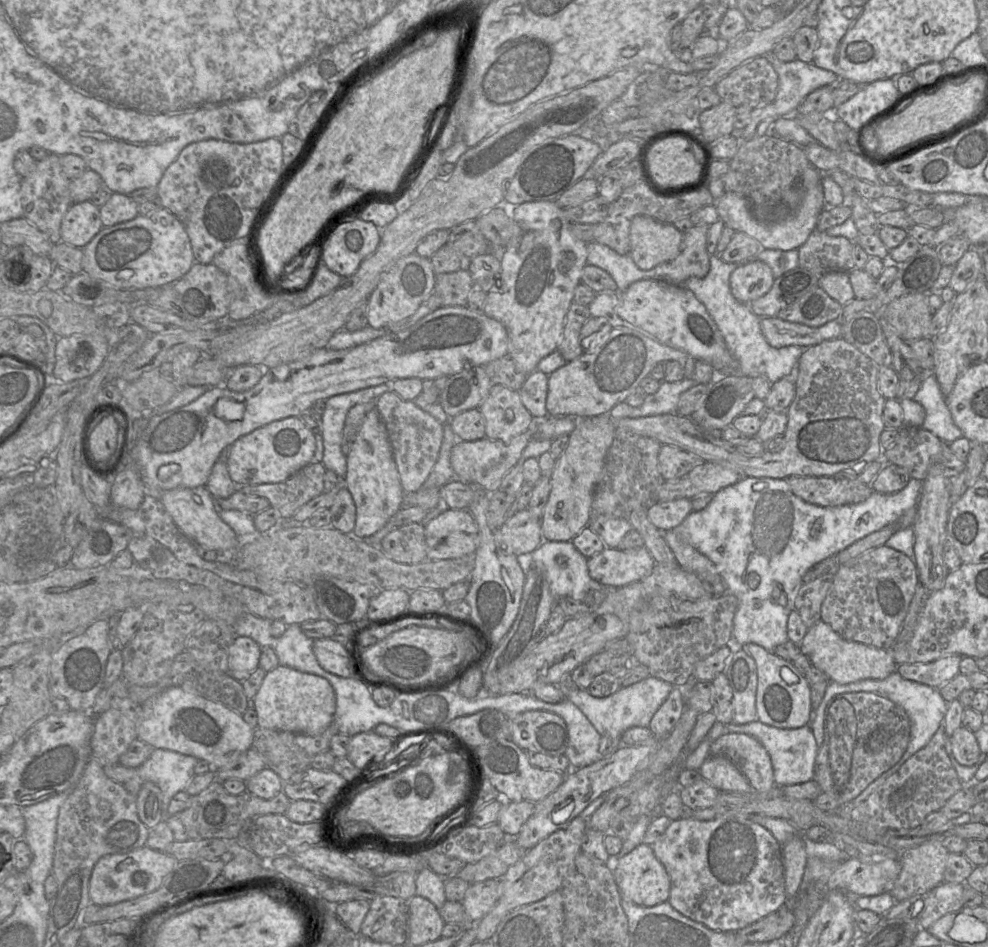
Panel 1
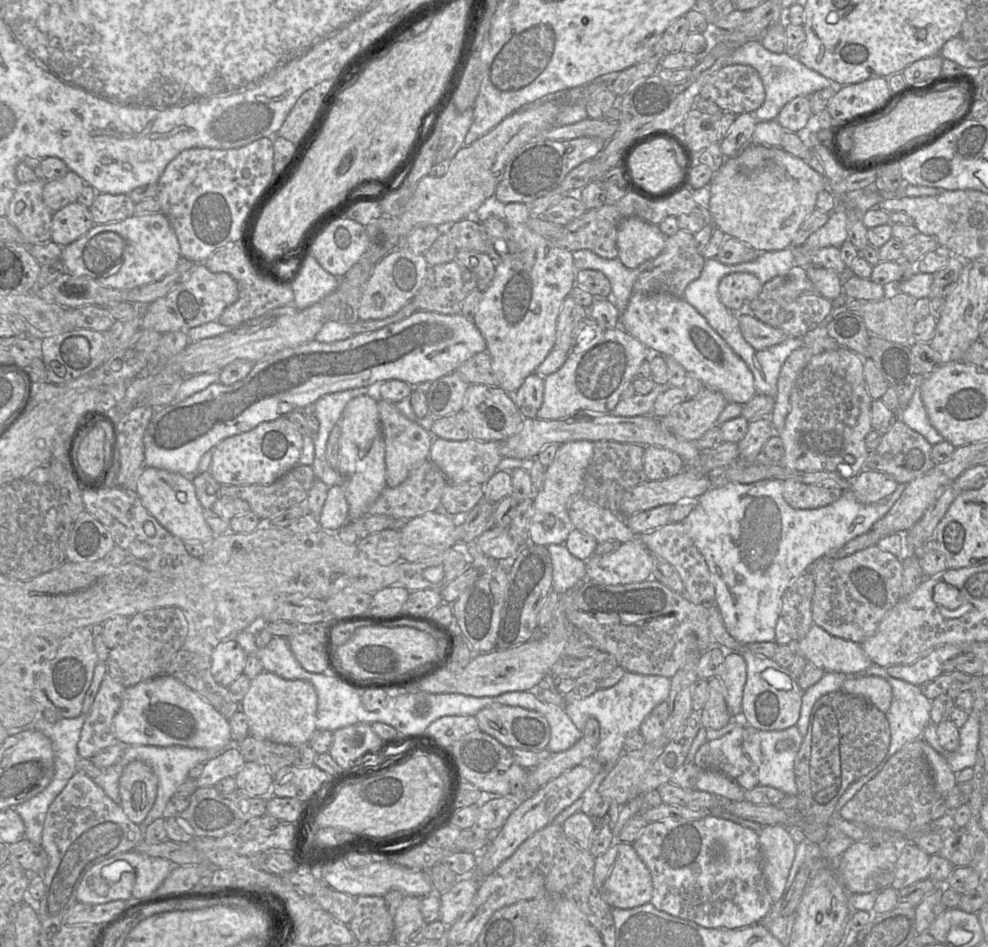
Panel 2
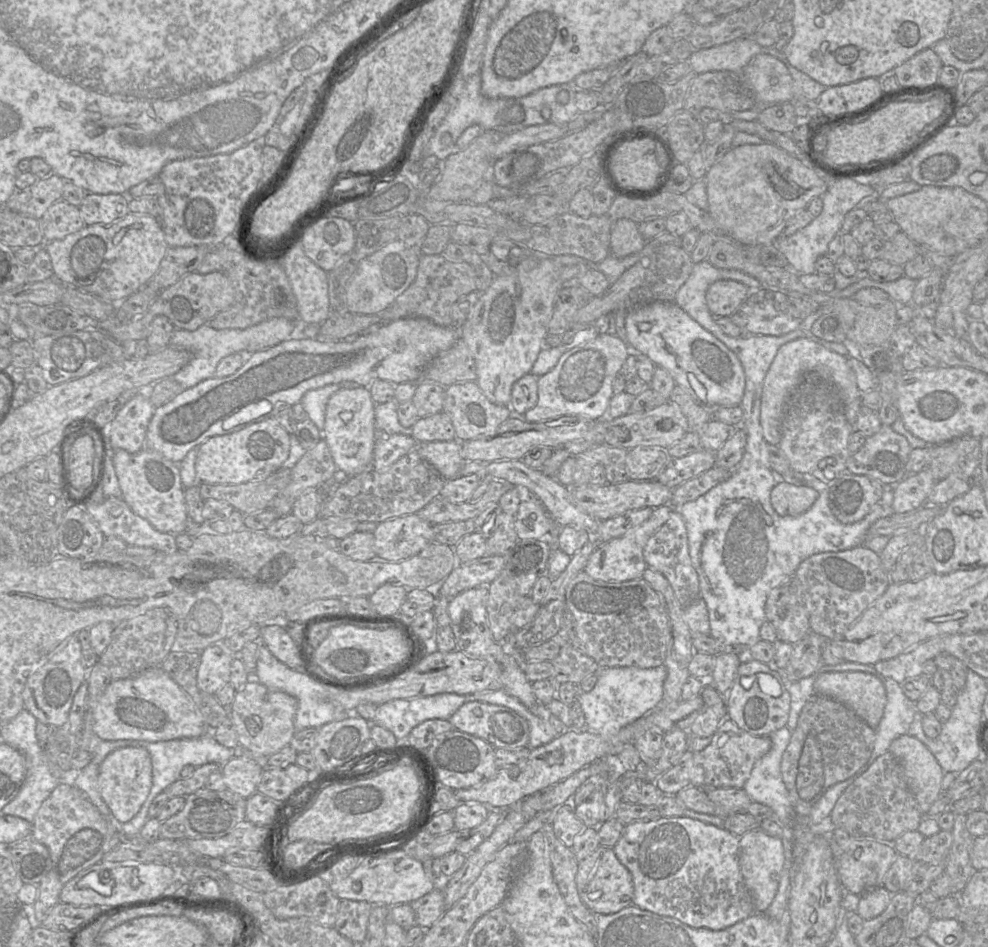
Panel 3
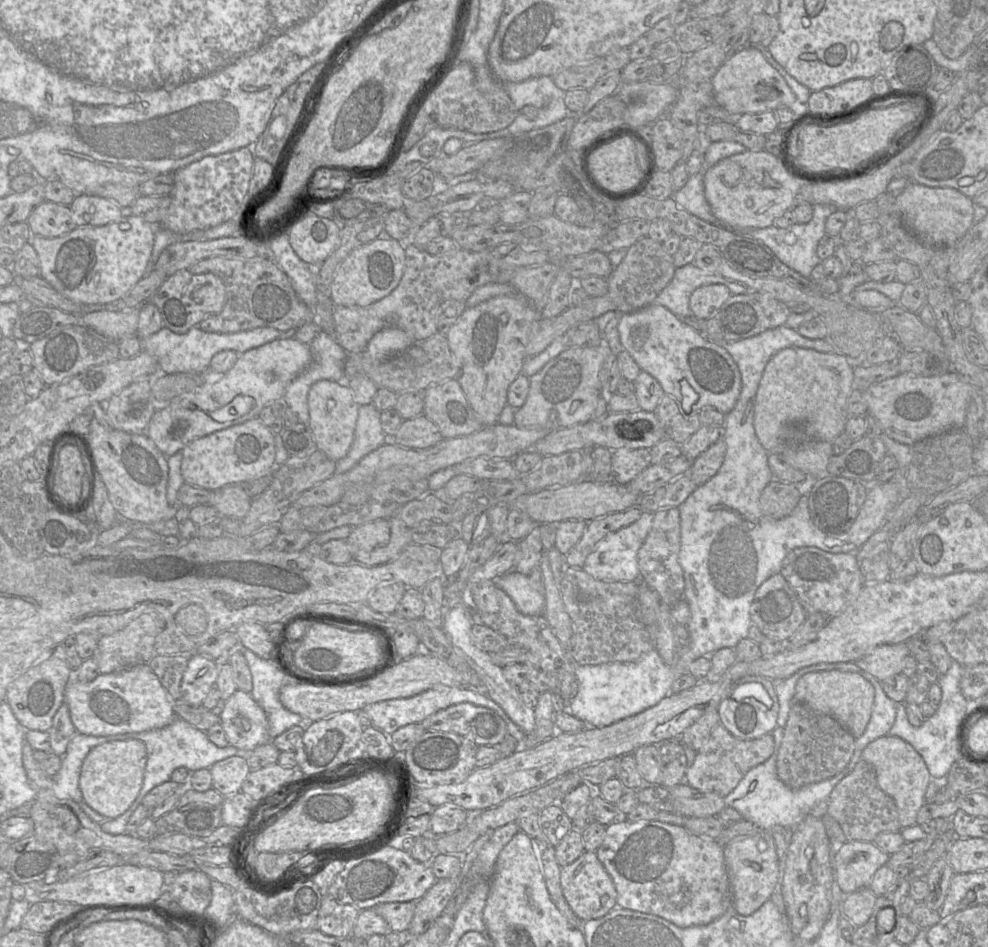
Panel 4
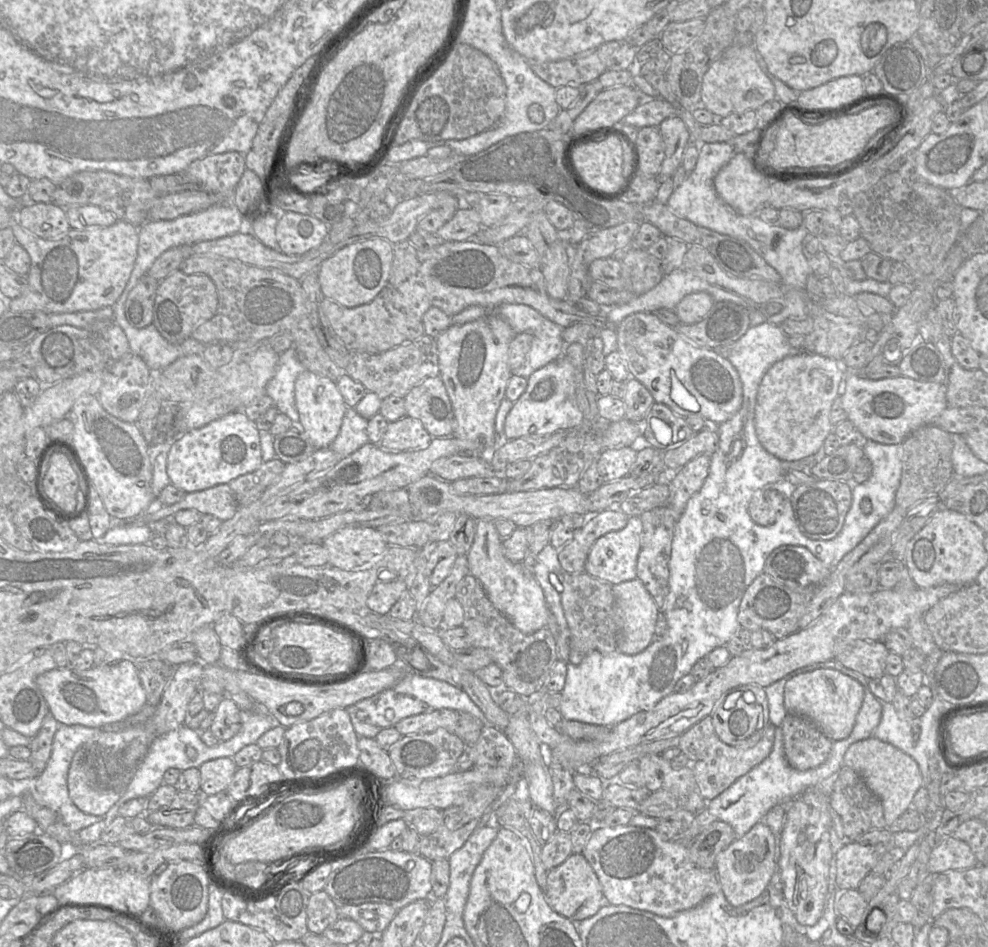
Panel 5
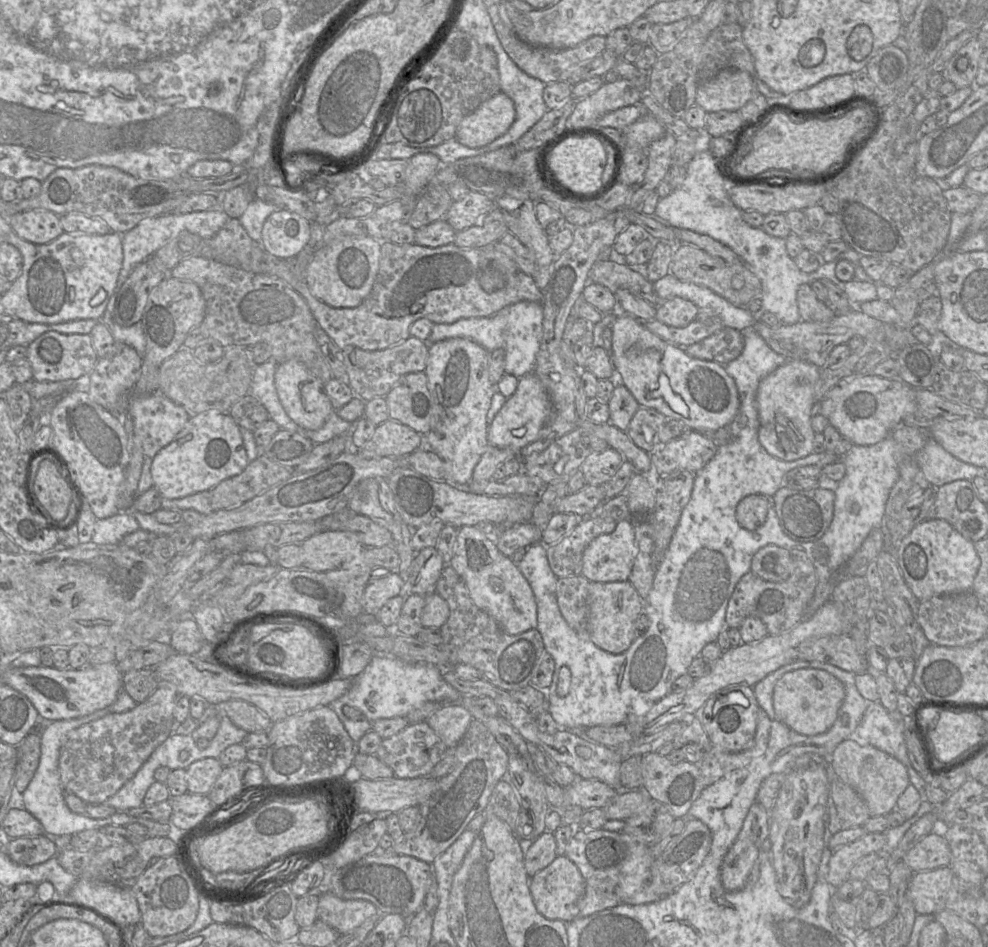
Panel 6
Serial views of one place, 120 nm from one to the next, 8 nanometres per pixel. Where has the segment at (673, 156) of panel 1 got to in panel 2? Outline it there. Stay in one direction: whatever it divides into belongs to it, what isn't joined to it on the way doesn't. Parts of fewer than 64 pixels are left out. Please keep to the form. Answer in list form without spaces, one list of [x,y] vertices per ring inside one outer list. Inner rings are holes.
[[[663,138],[646,141],[631,148],[622,166],[634,186],[653,192],[675,184],[681,174],[671,144]]]

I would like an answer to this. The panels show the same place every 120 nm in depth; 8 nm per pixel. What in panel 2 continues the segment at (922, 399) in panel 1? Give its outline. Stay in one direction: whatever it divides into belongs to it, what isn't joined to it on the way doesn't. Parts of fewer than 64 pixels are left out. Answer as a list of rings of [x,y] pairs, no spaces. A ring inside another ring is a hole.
[[[919,387],[915,390],[908,405],[901,411],[901,420],[908,427],[923,435],[932,445],[945,441],[929,420]]]

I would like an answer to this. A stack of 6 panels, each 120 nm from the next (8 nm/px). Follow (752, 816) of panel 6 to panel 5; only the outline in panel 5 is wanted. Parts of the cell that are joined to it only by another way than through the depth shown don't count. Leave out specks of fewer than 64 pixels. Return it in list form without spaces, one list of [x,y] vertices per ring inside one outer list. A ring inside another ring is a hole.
[[[764,821],[756,823],[741,838],[722,850],[714,865],[723,894],[733,907],[743,906],[759,897],[771,884],[777,869],[775,839]]]

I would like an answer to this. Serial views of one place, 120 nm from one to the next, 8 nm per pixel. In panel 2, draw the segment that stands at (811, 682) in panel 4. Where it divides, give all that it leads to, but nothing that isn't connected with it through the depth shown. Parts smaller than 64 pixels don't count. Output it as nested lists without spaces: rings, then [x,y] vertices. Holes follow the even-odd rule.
[[[881,677],[848,678],[842,683],[841,691],[865,698],[885,714],[890,709],[892,687]]]

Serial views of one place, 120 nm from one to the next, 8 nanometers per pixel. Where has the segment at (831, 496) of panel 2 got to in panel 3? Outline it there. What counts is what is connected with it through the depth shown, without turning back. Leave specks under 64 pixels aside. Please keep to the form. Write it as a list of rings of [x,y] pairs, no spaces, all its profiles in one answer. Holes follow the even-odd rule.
[[[782,480],[770,493],[770,502],[780,516],[796,516],[807,511],[817,500],[819,492],[803,483]]]

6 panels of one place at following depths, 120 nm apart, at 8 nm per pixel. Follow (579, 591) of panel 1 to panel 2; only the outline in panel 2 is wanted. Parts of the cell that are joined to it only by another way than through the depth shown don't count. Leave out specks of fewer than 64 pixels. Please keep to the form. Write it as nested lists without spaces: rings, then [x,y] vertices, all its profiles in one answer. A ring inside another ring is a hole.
[[[549,544],[554,589],[563,594],[586,578],[586,562],[572,555],[565,544]]]

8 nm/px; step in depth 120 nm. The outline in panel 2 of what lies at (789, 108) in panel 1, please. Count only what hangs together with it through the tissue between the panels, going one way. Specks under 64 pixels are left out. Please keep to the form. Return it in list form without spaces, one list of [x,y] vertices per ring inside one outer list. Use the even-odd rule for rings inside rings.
[[[751,39],[737,47],[731,55],[731,64],[749,65],[755,68],[765,88],[763,104],[753,112],[758,122],[774,120],[781,109],[798,96],[809,96],[821,89],[832,86],[834,82],[820,73],[803,65],[796,57],[784,53],[773,53],[760,43],[759,39]]]

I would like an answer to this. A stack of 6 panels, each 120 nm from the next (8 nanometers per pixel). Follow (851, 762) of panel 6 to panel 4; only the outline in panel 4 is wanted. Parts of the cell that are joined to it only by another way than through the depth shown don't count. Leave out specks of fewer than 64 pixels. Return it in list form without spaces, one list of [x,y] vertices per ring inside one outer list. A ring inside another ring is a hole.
[[[886,735],[867,745],[861,753],[861,760],[873,767],[879,788],[895,802],[901,828],[915,825],[917,813],[925,804],[927,787],[932,781],[921,755],[902,738]]]

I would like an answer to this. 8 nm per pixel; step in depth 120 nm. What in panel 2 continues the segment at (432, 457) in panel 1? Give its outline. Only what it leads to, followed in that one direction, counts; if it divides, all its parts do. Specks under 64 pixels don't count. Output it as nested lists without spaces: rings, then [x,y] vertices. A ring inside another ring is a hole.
[[[379,399],[377,407],[385,444],[386,484],[387,487],[396,487],[406,480],[412,470],[428,459],[434,436],[405,417],[398,410],[396,403]]]

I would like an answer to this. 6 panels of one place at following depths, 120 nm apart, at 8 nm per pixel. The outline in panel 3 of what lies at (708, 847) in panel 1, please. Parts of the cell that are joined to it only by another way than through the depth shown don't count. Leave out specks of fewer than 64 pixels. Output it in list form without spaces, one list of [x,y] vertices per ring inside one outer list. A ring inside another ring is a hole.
[[[684,816],[660,817],[625,825],[613,850],[632,876],[633,905],[662,916],[676,918],[692,928],[723,930],[755,913],[751,895],[740,870],[739,841],[740,836],[723,827]]]

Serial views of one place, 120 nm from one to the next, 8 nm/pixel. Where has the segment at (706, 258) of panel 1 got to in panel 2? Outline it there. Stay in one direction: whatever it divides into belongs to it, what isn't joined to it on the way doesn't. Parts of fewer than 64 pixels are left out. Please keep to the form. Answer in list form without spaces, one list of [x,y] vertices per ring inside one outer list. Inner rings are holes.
[[[679,229],[667,237],[662,252],[649,261],[647,269],[636,279],[633,293],[669,293],[682,297],[687,285],[700,276],[705,258],[696,250],[694,234]]]

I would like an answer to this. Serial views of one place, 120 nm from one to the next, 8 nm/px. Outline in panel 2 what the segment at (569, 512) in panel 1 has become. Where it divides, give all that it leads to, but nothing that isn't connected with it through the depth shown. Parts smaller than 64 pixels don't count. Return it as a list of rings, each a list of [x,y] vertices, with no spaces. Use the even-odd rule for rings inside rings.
[[[587,440],[570,441],[561,444],[549,466],[540,491],[533,495],[534,515],[532,517],[529,541],[533,544],[564,544],[569,533],[575,529],[567,511],[567,501],[575,494],[581,494],[584,474],[592,458],[594,443]]]

